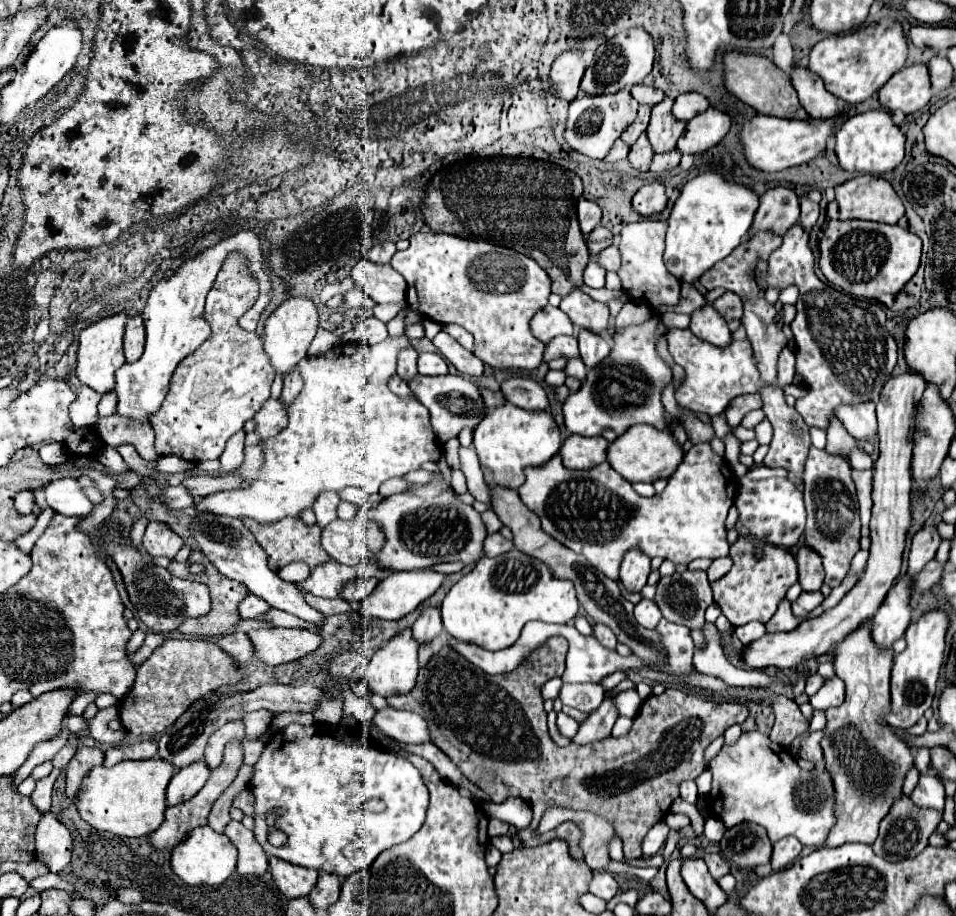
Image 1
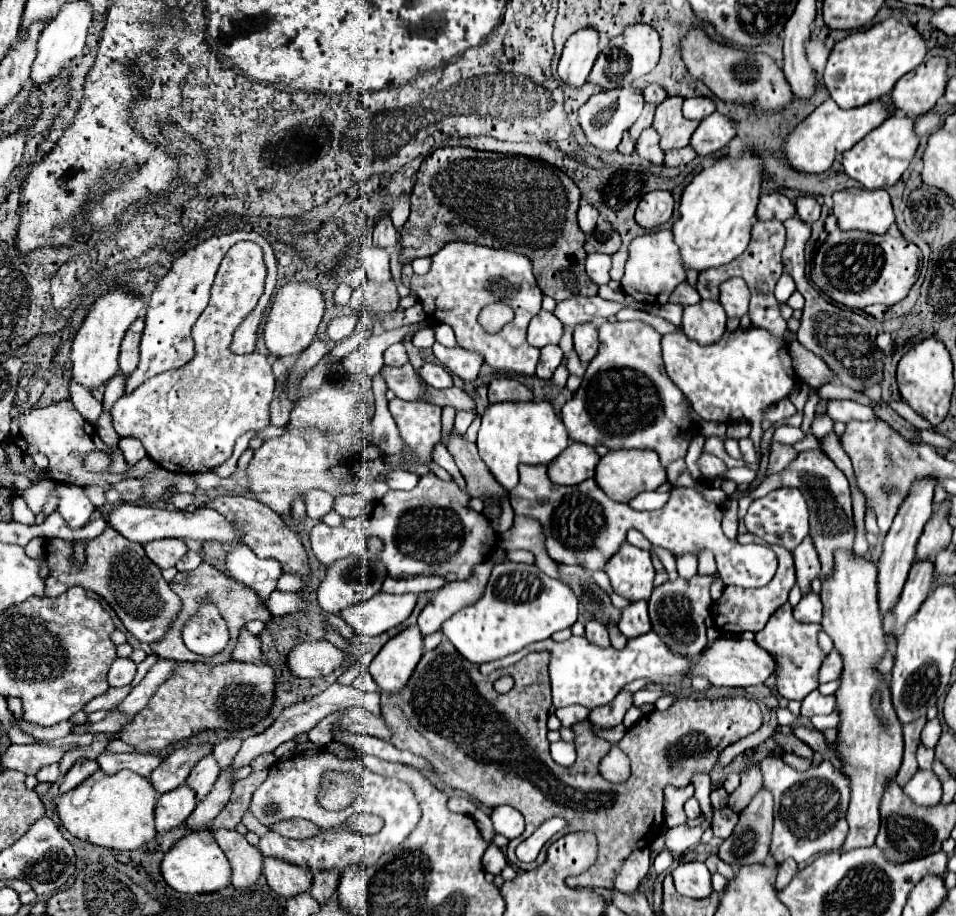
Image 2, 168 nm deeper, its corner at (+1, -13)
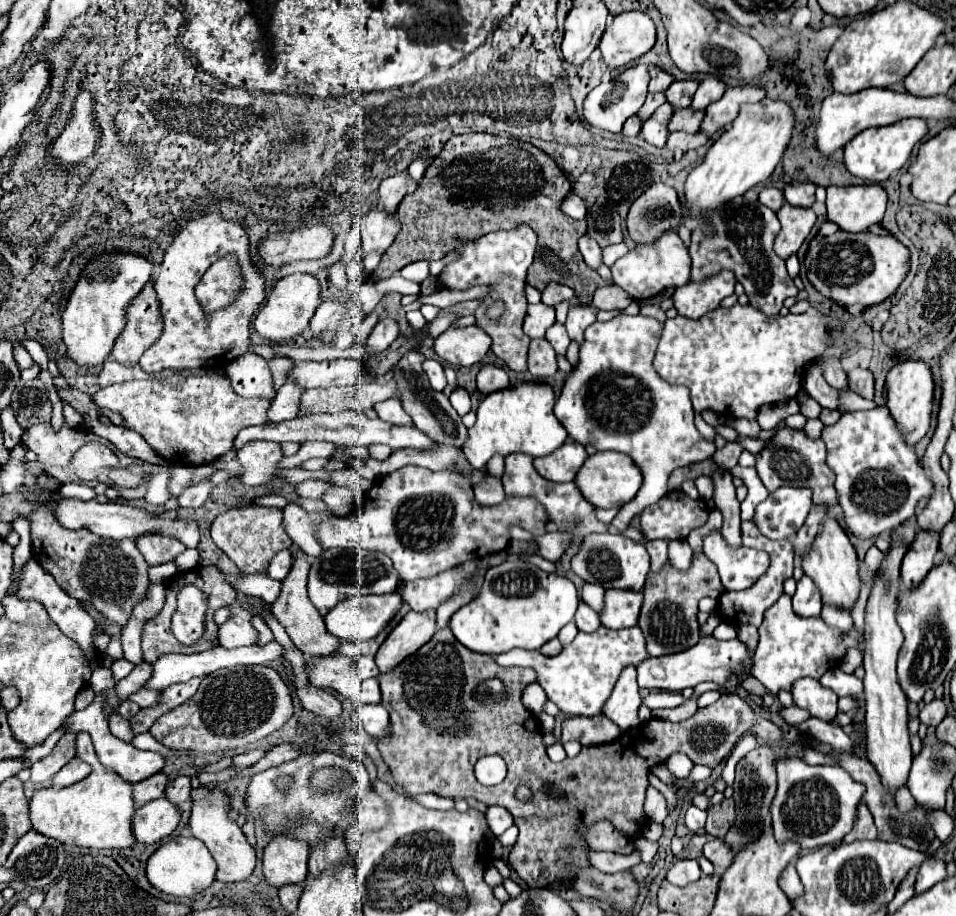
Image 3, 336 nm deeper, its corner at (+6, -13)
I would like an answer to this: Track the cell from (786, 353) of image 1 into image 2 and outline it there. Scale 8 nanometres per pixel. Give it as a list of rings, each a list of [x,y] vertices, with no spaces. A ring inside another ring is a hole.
[[[750,326],[748,330],[726,330],[718,342],[702,346],[696,340],[690,340],[682,328],[676,328],[676,332],[662,338],[662,356],[668,378],[684,392],[702,420],[732,422],[744,418],[750,422],[752,429],[749,437],[758,458],[762,458],[760,443],[764,434],[764,412],[768,406],[788,398],[798,384],[788,350],[794,338],[796,336],[788,330],[784,336],[776,338],[774,334],[768,334],[768,330]]]

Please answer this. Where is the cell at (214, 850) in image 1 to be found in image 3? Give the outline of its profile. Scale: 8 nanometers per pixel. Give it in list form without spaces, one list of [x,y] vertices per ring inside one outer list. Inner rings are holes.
[[[175,836],[163,846],[159,846],[147,860],[147,878],[153,888],[171,896],[195,896],[209,888],[215,880],[217,864],[211,852],[195,836]]]

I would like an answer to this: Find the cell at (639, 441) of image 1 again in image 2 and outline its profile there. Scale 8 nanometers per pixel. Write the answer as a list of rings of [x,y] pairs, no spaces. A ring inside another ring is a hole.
[[[616,450],[600,458],[594,474],[596,484],[616,502],[630,502],[644,490],[656,490],[666,482],[666,470],[660,466],[658,454],[652,450]]]

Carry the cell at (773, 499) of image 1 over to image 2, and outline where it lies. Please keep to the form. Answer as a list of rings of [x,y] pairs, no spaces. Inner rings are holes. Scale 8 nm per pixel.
[[[778,488],[764,498],[756,498],[748,514],[744,516],[746,530],[760,536],[768,544],[784,546],[786,550],[794,550],[808,536],[808,504],[806,498],[796,488]]]

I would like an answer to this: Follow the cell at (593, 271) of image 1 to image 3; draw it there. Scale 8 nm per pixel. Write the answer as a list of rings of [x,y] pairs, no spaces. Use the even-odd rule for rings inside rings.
[[[583,234],[579,238],[579,252],[583,254],[583,260],[587,266],[591,266],[591,270],[597,270],[603,262],[603,250],[597,242],[591,242],[591,238],[587,238],[587,234]]]

